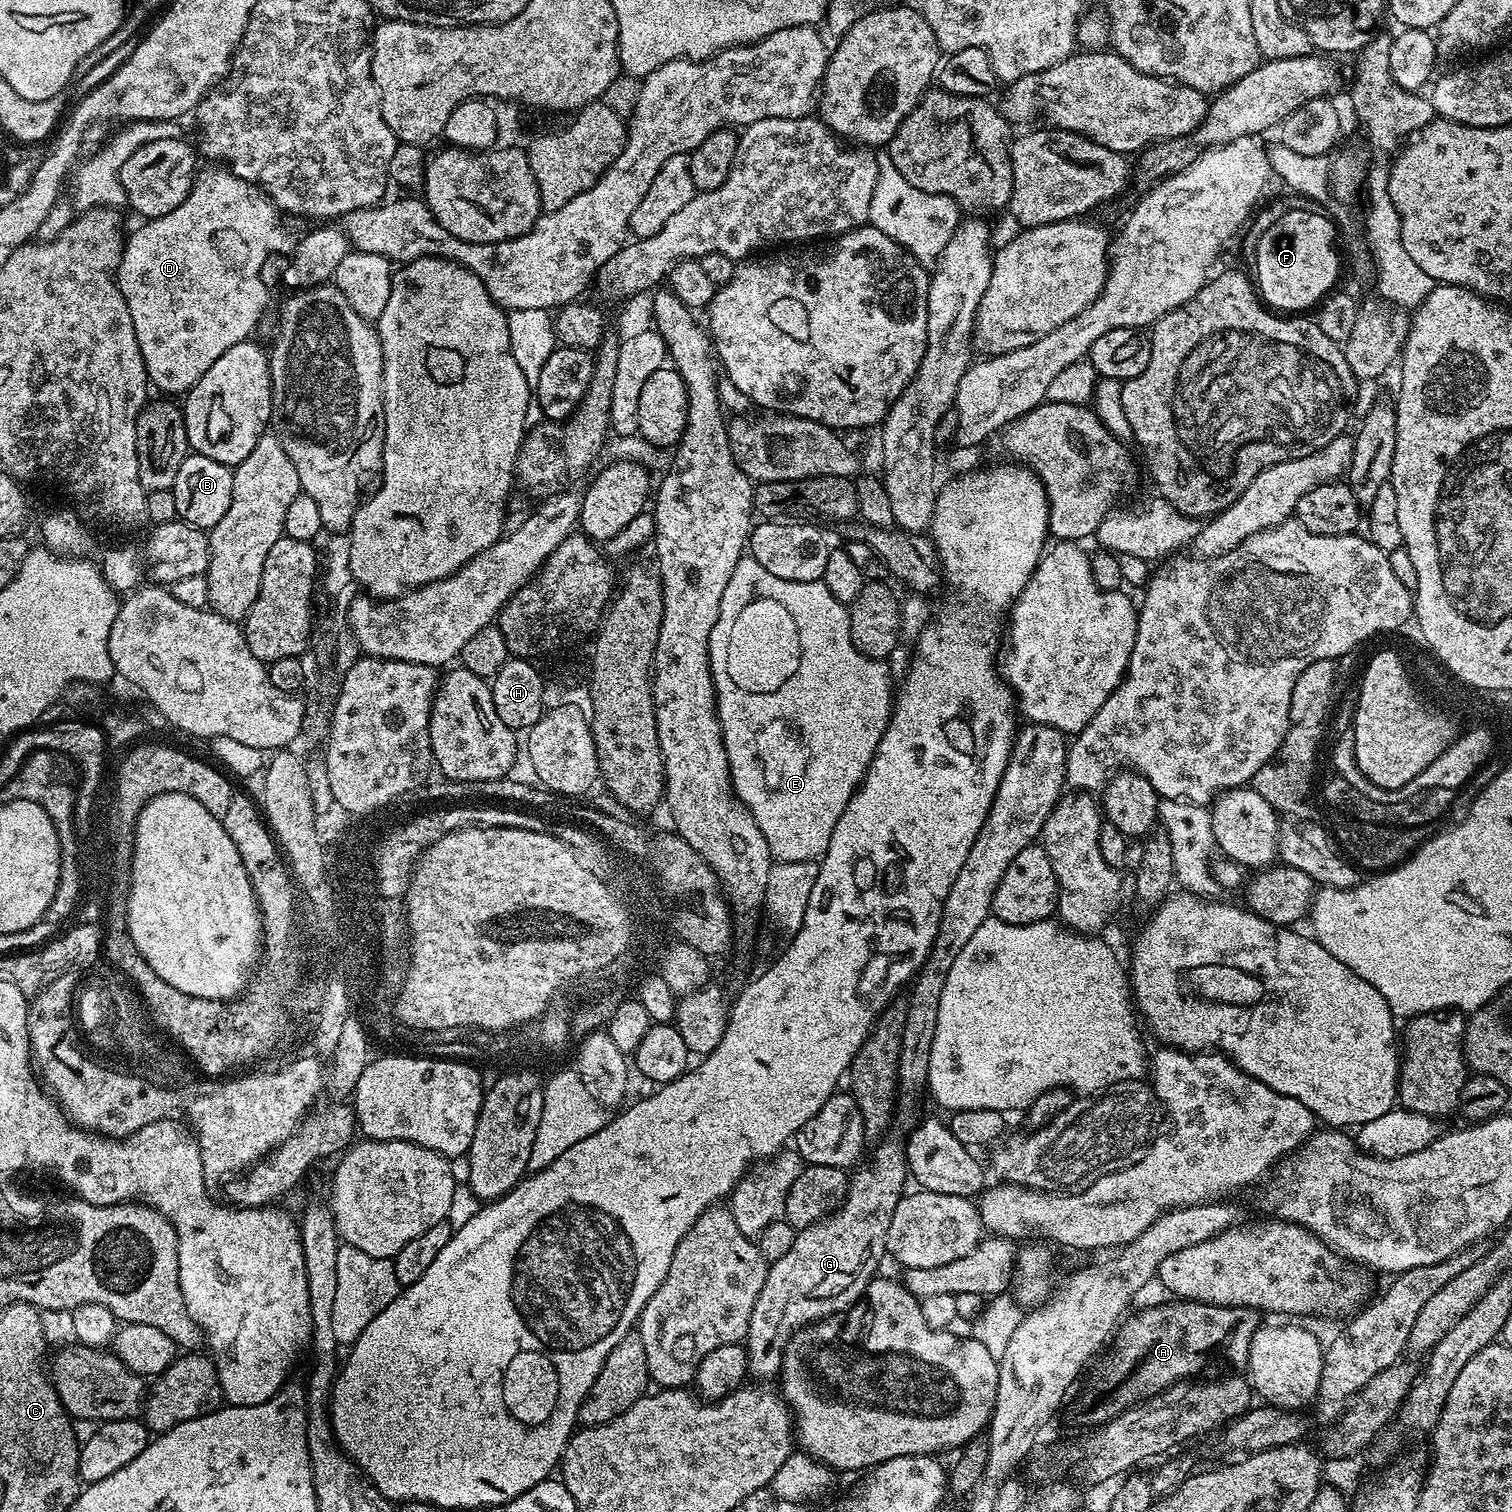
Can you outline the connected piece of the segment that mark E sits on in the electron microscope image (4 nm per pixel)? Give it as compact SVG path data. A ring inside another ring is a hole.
M752 555L740 557L738 566L734 566L734 574L730 574L730 582L726 582L726 590L722 590L722 606L718 610L718 622L714 622L714 630L710 630L708 639L708 661L712 667L712 686L716 691L716 717L720 719L720 729L724 735L724 749L728 755L728 769L732 775L732 790L737 800L751 812L758 822L762 834L768 843L768 849L779 862L806 862L823 857L828 849L830 834L834 834L834 826L838 826L838 818L842 818L842 810L856 793L856 789L864 781L870 762L878 750L878 742L882 742L882 734L892 716L894 699L894 680L888 677L888 664L883 660L871 660L857 650L850 634L850 618L848 608L826 590L823 580L814 582L786 582L786 578L774 578L770 570L758 566Z

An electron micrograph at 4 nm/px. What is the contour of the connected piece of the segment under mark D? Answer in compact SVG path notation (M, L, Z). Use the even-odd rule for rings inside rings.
M208 167L212 168L206 169L205 172L203 169L193 180L190 194L186 198L186 202L182 202L182 206L178 206L178 210L170 210L170 214L141 223L141 228L133 236L131 233L127 237L124 253L116 271L116 284L120 288L122 298L126 298L130 322L134 322L134 334L138 338L138 346L148 371L151 387L153 389L161 388L164 391L161 393L164 394L172 394L168 392L187 394L196 385L198 378L202 378L202 374L206 374L206 370L210 370L210 366L214 366L214 362L218 362L218 358L222 358L222 354L226 354L226 350L230 350L230 346L247 340L253 335L252 331L259 326L260 319L263 318L264 311L268 308L268 288L264 285L263 278L260 277L260 271L263 270L264 263L275 252L285 251L284 253L287 253L294 244L293 237L288 237L287 230L280 225L282 216L276 205L256 185L249 180L243 180L241 176L236 175L227 167Z

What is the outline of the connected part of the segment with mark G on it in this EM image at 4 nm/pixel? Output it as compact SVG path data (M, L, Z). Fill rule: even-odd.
M885 1138L873 1148L876 1149L872 1152L872 1161L865 1168L857 1167L851 1173L848 1192L839 1208L823 1220L799 1229L794 1238L794 1246L790 1246L790 1250L786 1250L782 1258L769 1263L766 1282L762 1282L762 1294L758 1294L758 1302L754 1302L754 1310L750 1312L746 1337L748 1376L756 1379L753 1381L768 1382L771 1376L773 1379L780 1371L784 1352L791 1344L793 1336L819 1320L835 1317L832 1316L835 1312L847 1313L864 1295L869 1282L877 1275L876 1267L879 1266L880 1259L885 1259L886 1256L890 1218L894 1218L894 1210L906 1192L904 1183L909 1183L910 1177L905 1145L900 1140L898 1142Z

